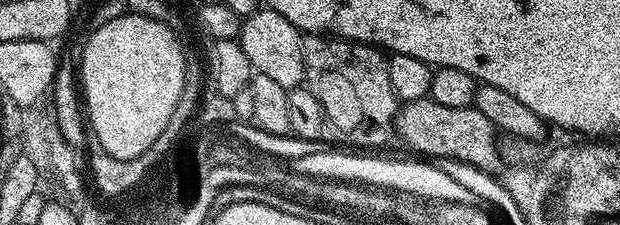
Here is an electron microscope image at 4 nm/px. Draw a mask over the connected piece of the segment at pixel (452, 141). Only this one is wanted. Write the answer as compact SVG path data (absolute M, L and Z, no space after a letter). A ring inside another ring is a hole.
M430 99L410 100L399 105L394 132L424 158L445 156L450 162L468 163L478 170L499 173L502 165L502 148L498 143L498 129L475 106L450 110L450 106L438 106Z

